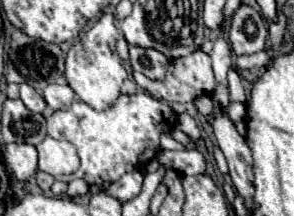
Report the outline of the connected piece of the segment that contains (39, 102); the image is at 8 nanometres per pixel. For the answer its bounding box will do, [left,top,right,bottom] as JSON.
[21,84,47,114]

